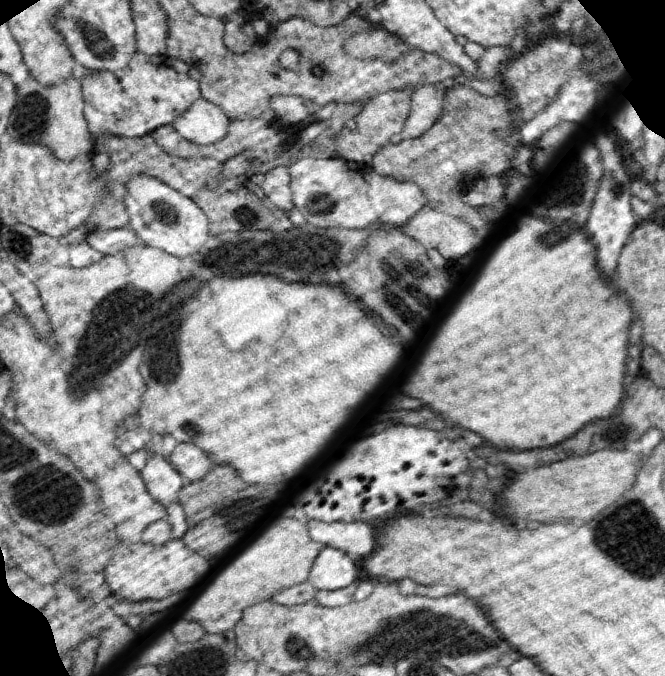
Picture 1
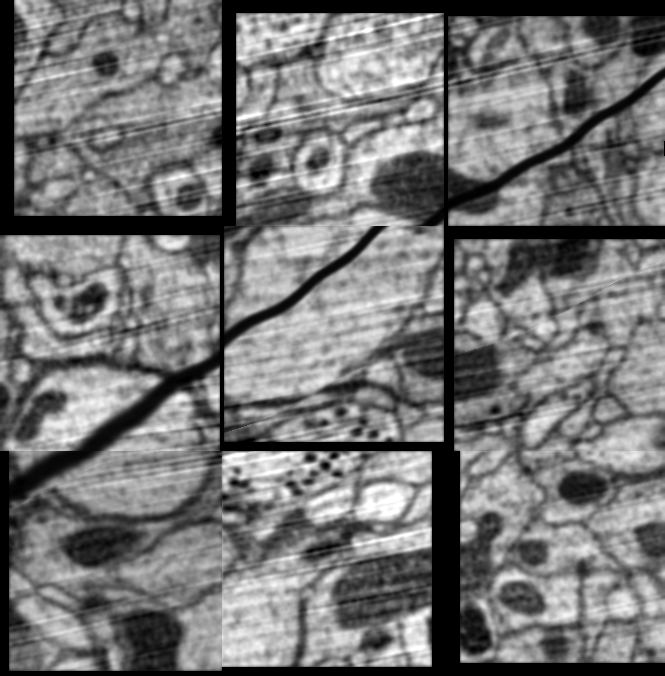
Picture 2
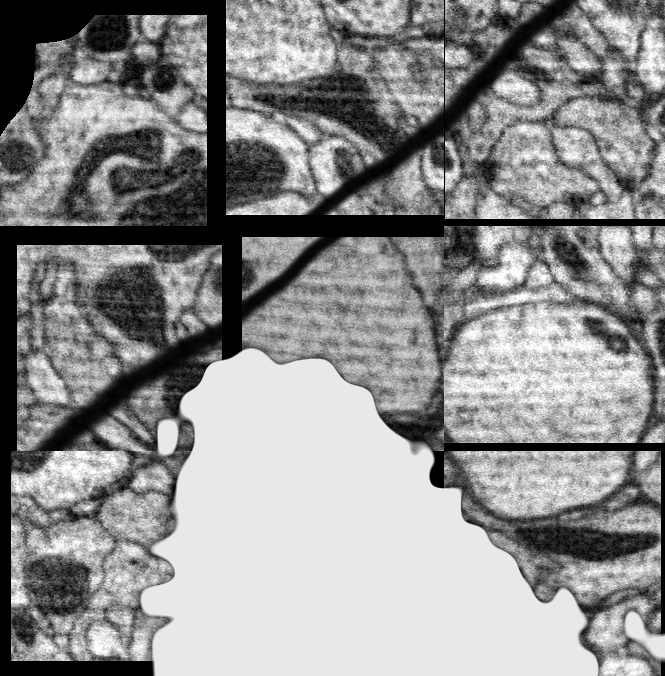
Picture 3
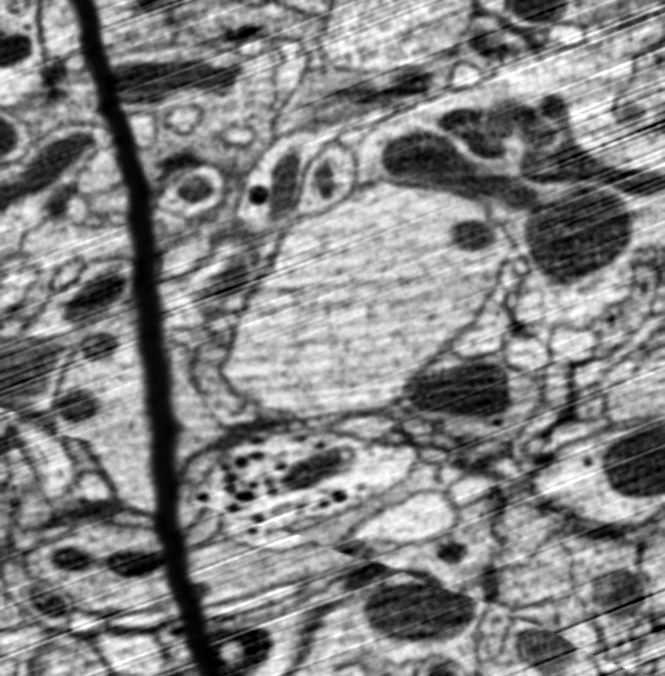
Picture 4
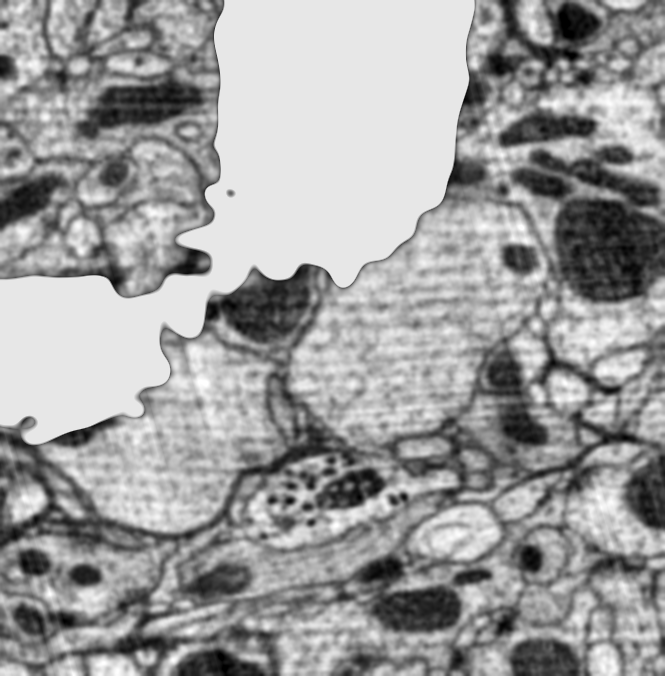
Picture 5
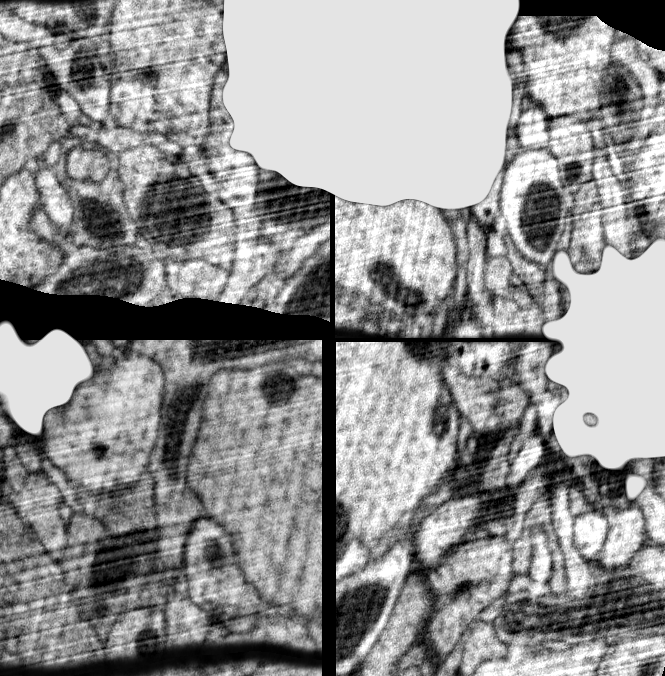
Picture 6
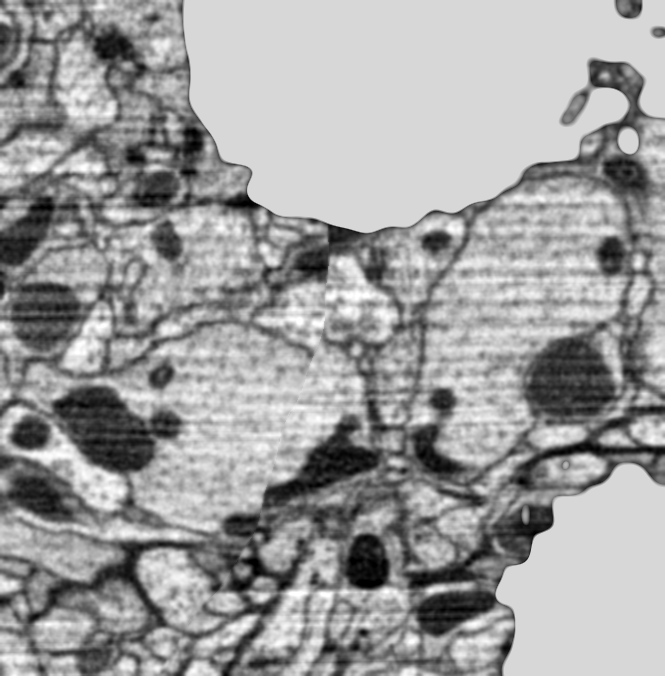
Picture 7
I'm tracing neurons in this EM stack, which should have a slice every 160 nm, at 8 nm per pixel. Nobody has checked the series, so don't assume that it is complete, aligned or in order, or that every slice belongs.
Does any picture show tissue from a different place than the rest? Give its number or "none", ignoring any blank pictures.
none

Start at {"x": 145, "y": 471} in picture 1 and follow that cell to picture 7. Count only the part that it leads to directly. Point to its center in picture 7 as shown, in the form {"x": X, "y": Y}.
{"x": 652, "y": 430}

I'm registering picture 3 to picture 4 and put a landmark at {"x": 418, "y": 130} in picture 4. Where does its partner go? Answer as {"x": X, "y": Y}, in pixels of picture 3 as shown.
{"x": 244, "y": 137}

